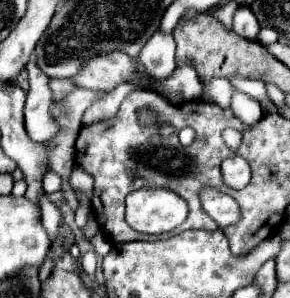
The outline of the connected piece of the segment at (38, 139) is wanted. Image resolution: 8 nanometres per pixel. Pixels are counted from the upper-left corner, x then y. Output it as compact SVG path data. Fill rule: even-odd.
M34 57L30 59L26 69L30 77L30 91L24 109L24 127L34 143L44 143L58 133L58 125L50 115L50 105L52 105L52 89L48 87L50 79L36 65Z

